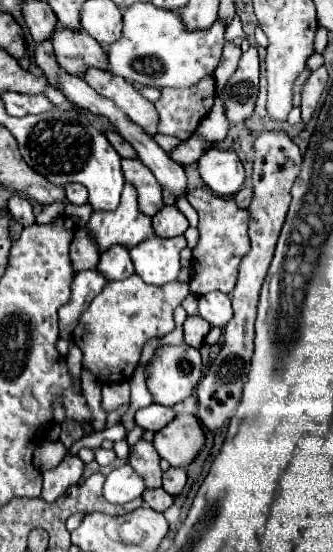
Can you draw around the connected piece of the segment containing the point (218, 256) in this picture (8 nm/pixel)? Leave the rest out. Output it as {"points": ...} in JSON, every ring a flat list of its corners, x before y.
{"points":[[204,188,190,190,186,198,196,208,198,216,200,216,200,222,198,222,200,240,198,240,198,246,192,250,194,278,190,280,190,292,194,296,204,296,212,290,220,290,220,292,230,294,236,286,238,264,250,248,248,212,240,210,232,198,214,196,210,190,204,190]]}

